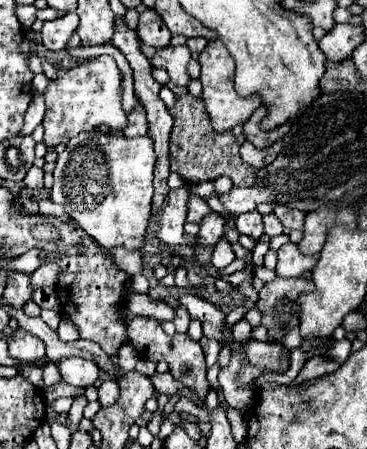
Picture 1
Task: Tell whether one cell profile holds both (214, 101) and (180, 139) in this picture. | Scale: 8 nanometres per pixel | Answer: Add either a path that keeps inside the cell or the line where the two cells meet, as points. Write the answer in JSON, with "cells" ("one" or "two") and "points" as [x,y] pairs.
{"cells":"two","points":[[201,97],[203,99],[203,102],[205,103],[205,108],[211,126],[213,127],[213,130],[218,133],[231,131]]}

